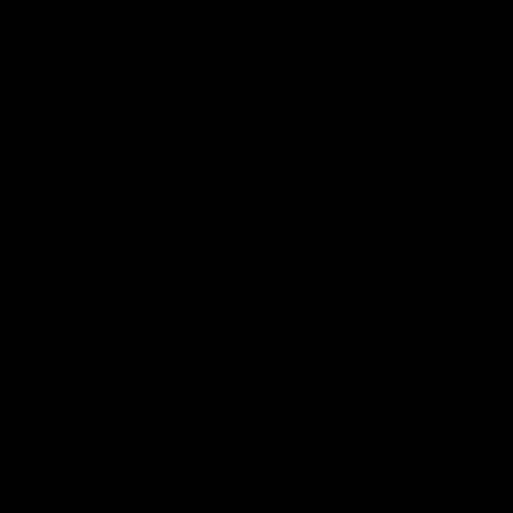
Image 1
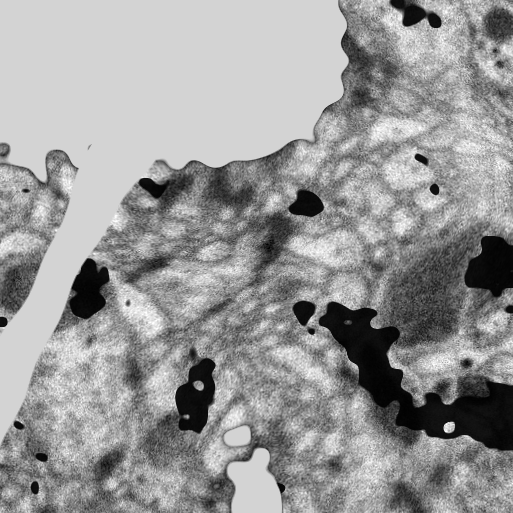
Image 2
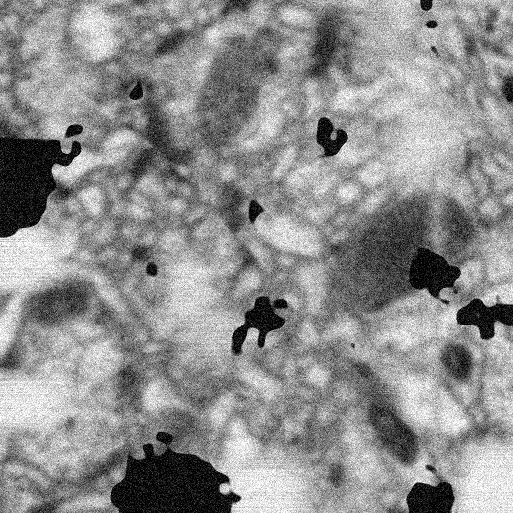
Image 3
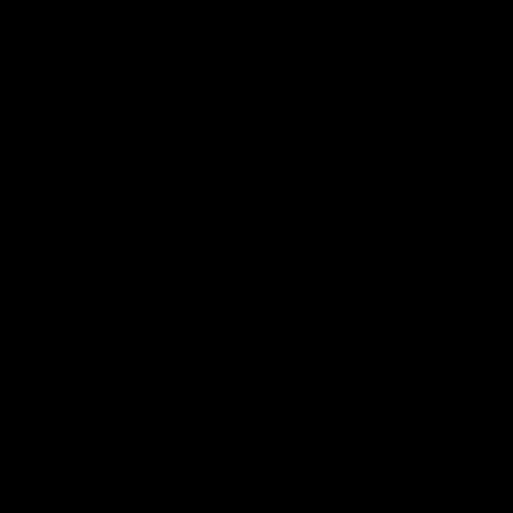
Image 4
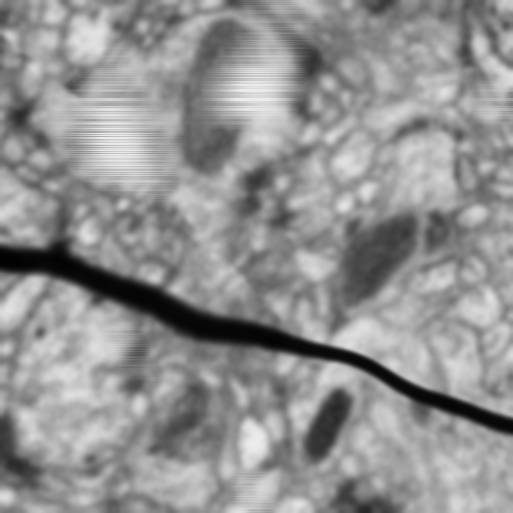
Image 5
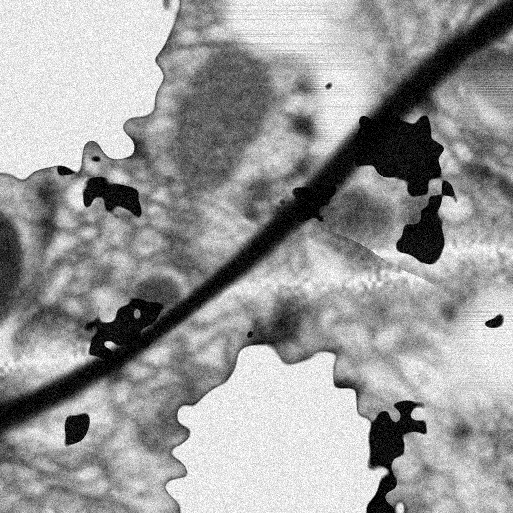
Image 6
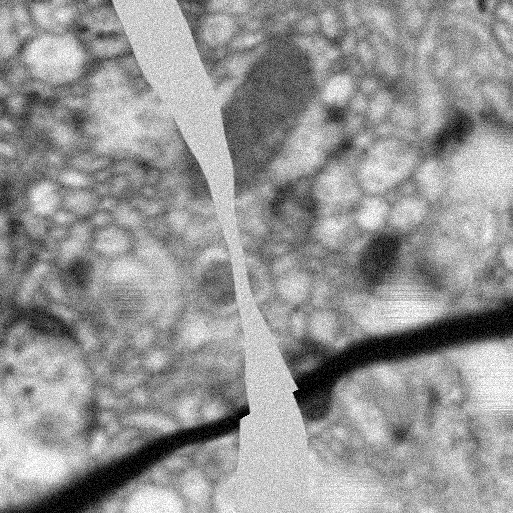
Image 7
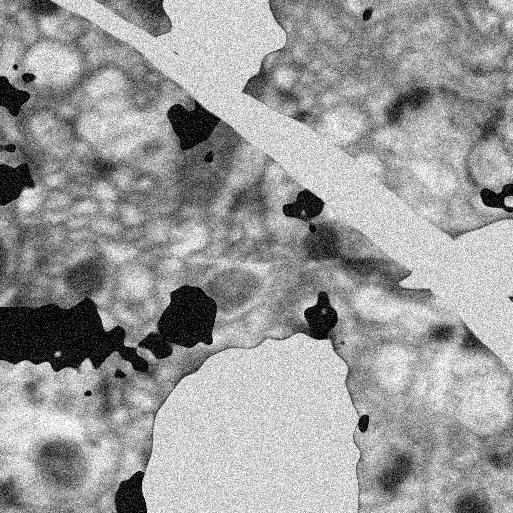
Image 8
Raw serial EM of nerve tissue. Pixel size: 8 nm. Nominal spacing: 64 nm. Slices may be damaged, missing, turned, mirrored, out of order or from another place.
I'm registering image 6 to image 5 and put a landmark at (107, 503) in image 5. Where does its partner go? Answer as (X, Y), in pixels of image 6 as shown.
(90, 491)

